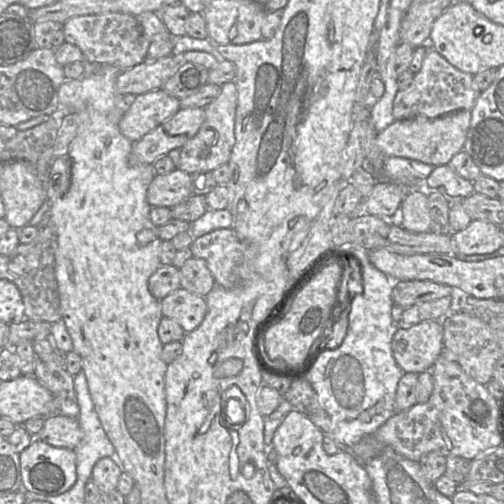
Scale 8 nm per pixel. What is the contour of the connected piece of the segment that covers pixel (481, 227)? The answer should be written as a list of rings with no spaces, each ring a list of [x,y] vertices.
[[[472,220],[462,231],[451,234],[452,250],[456,255],[488,254],[503,247],[500,227],[483,220]]]

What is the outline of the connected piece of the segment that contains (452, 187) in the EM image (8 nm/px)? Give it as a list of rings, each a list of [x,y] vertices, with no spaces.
[[[449,165],[436,166],[425,185],[430,191],[443,193],[450,201],[461,200],[475,192],[473,182],[458,175]]]

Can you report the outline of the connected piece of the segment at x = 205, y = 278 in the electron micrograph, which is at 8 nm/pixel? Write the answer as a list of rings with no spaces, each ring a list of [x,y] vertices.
[[[191,257],[179,268],[180,286],[189,292],[205,297],[216,285],[205,260]]]

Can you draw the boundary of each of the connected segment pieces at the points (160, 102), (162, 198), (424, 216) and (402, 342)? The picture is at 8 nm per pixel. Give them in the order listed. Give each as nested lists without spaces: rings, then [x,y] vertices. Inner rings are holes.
[[[162,88],[135,96],[119,121],[120,132],[135,142],[180,109],[180,100]]]
[[[175,168],[167,174],[156,174],[147,190],[147,202],[151,207],[164,206],[172,208],[192,195],[191,187],[191,174],[180,170],[179,168]]]
[[[410,189],[406,194],[401,207],[396,211],[393,224],[416,233],[430,232],[431,216],[428,208],[427,195],[417,189]]]
[[[425,320],[409,328],[398,328],[391,347],[404,373],[430,370],[443,351],[442,321]]]

